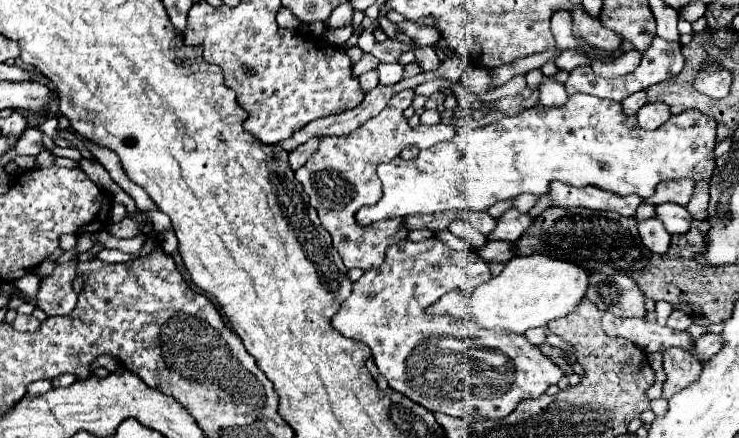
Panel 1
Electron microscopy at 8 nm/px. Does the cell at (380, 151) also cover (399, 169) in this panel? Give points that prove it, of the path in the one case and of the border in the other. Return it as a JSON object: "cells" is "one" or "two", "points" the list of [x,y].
{"cells":"two","points":[[400,156],[393,161],[377,166],[377,176],[382,181],[384,195],[375,205],[361,208]]}

